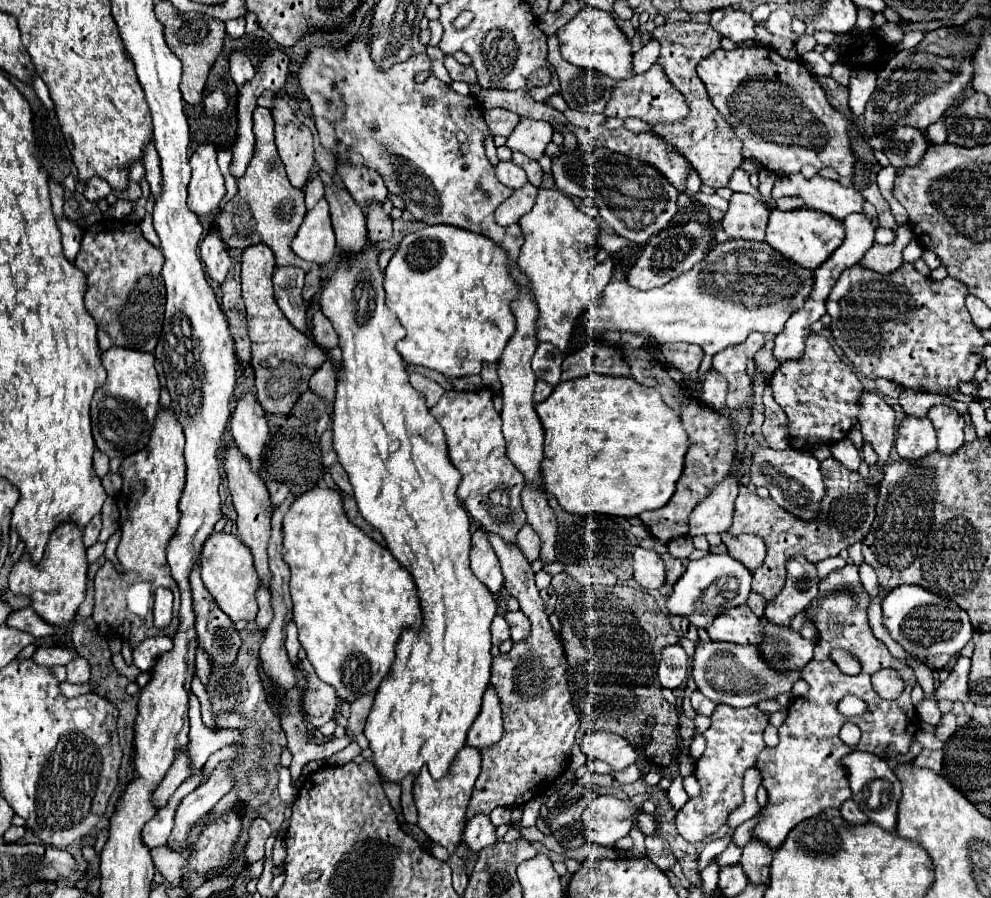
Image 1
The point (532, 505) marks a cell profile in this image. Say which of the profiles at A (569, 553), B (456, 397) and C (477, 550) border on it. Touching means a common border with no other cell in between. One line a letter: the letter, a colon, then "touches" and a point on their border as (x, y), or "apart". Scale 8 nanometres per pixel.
A: touches (557, 527)
B: touches (522, 505)
C: apart

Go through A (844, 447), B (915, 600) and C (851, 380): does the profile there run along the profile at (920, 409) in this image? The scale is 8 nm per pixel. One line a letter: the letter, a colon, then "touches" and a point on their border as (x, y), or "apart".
A: apart
B: apart
C: apart

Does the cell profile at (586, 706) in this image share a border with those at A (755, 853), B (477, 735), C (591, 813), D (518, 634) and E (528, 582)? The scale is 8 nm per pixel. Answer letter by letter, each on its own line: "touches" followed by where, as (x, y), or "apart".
A: apart
B: apart
C: apart
D: apart
E: touches (568, 685)

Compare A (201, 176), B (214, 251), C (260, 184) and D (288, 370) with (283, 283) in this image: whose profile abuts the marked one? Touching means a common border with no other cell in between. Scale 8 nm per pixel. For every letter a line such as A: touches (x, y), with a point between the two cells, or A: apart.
A: apart
B: apart
C: touches (303, 278)
D: touches (282, 310)

